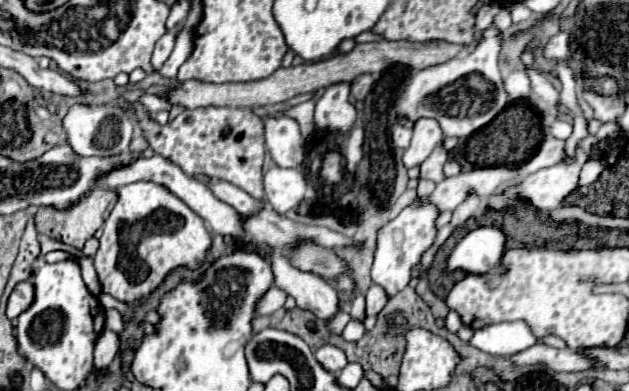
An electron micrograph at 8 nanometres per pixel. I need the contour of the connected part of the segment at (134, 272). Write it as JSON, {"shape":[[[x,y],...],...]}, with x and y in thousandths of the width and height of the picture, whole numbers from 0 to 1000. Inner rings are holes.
{"shape":[[[210,465],[188,481],[188,517],[162,588],[159,634],[149,650],[156,721],[165,747],[200,777],[235,767],[277,685],[318,685],[337,629],[324,563],[264,476],[245,465]]]}

